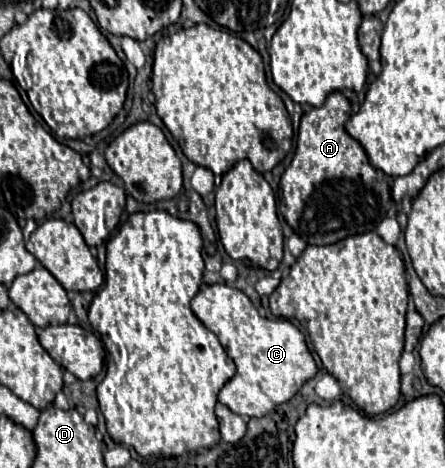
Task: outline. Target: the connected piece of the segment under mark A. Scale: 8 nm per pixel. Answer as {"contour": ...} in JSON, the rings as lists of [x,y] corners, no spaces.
{"contour":[[[340,91],[330,93],[320,107],[312,107],[310,113],[304,113],[300,121],[294,159],[280,179],[284,203],[282,215],[286,223],[294,229],[294,233],[308,245],[334,245],[350,235],[374,231],[378,223],[386,217],[386,207],[390,205],[388,181],[380,171],[376,171],[370,165],[360,143],[352,139],[344,129],[350,117],[352,117],[350,103]]]}

